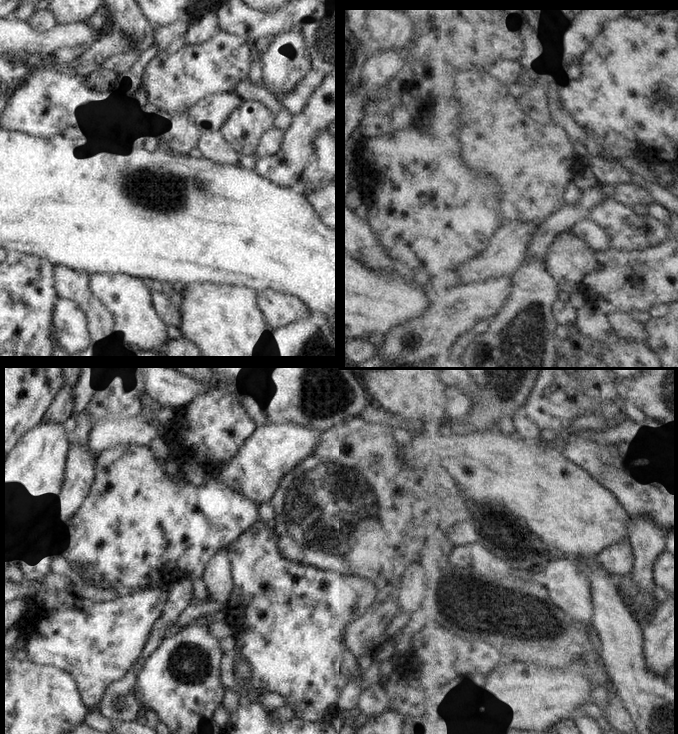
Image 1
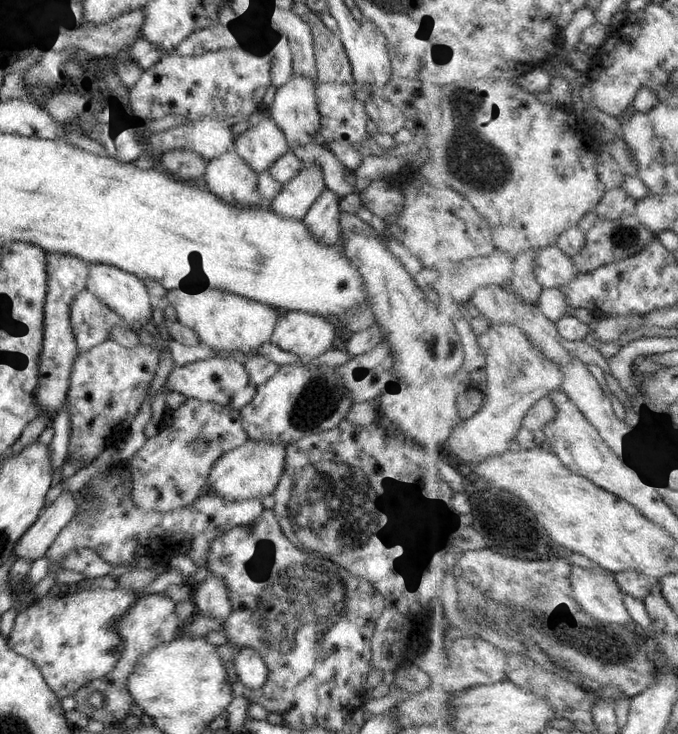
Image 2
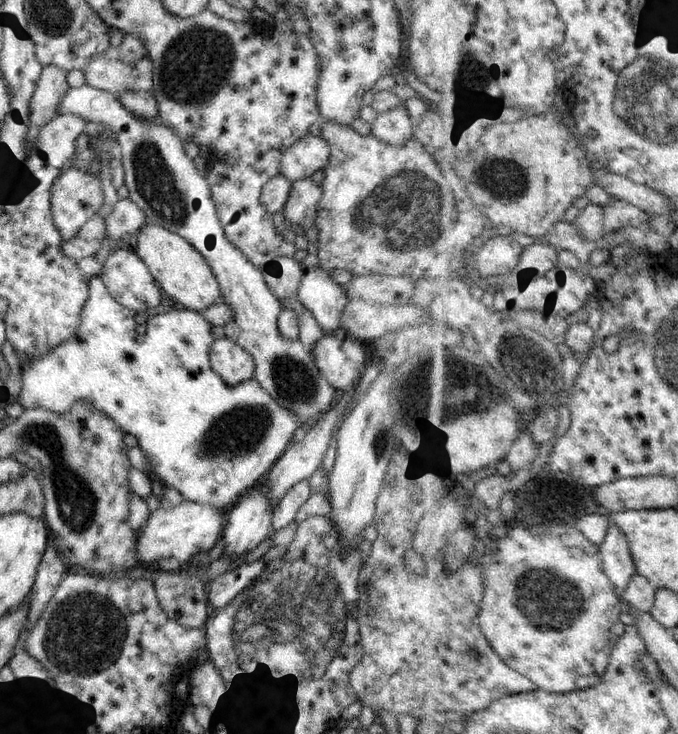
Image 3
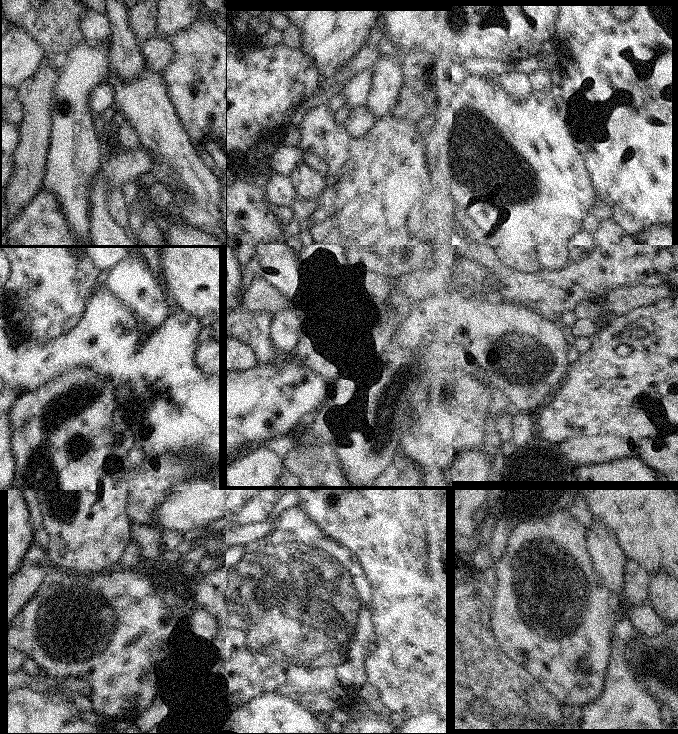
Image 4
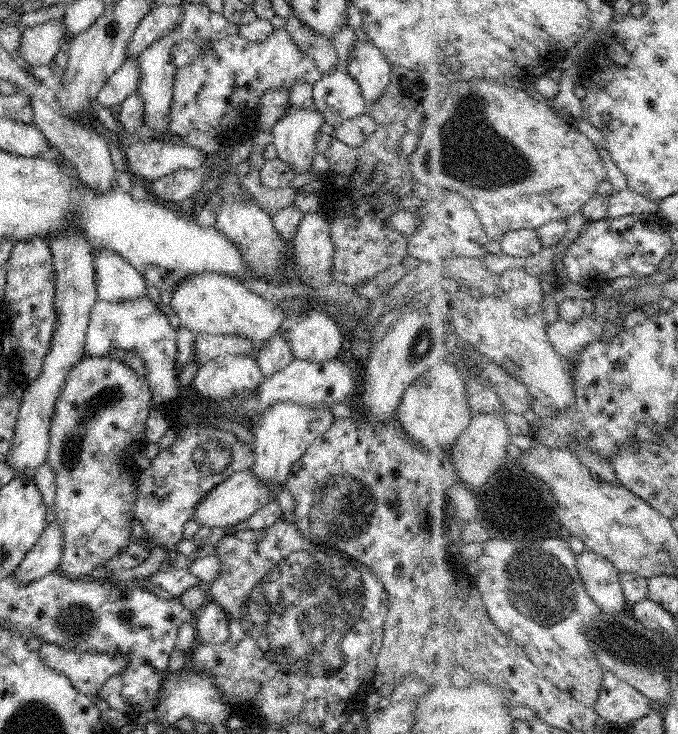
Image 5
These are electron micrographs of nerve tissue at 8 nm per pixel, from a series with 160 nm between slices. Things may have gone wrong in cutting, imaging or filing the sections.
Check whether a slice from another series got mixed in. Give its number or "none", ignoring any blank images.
none

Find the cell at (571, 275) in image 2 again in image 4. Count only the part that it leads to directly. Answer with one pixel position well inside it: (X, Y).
(523, 257)

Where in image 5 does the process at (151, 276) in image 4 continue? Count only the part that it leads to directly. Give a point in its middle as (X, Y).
(140, 327)

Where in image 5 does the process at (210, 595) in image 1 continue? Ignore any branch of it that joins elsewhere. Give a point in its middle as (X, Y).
(211, 628)

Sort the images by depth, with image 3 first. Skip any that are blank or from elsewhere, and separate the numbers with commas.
3, 4, 5, 2, 1

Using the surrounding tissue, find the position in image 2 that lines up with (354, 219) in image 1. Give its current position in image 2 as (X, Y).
(356, 217)

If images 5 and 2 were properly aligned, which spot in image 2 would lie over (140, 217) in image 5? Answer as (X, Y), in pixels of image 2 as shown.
(134, 206)

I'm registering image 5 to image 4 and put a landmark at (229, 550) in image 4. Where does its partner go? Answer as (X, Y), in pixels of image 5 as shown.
(254, 568)

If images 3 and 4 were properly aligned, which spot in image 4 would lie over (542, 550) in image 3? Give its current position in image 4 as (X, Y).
(541, 534)

